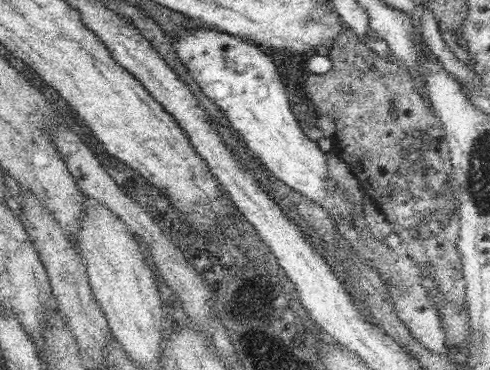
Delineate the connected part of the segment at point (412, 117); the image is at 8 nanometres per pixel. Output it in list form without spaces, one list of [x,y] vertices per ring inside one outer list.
[[[347,27],[330,50],[332,69],[324,75],[306,75],[302,90],[317,114],[329,115],[334,120],[336,131],[331,137],[332,151],[347,163],[366,197],[391,224],[393,231],[384,239],[384,244],[392,249],[399,244],[404,246],[407,257],[414,260],[423,271],[430,271],[429,277],[441,291],[441,297],[457,307],[464,307],[467,305],[465,281],[457,250],[458,204],[445,131],[429,102],[417,92],[413,77],[391,55],[383,59]]]

